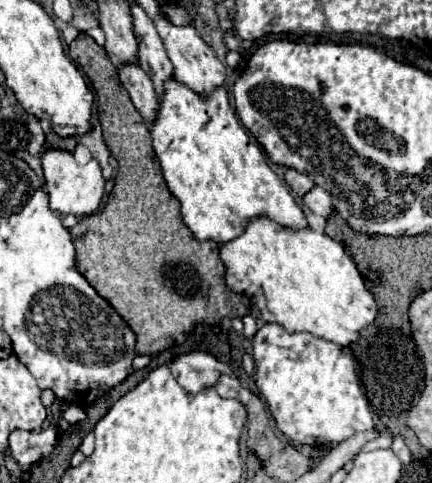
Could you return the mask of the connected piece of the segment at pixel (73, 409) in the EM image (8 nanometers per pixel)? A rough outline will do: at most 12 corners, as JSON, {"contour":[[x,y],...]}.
{"contour":[[71,404],[61,414],[69,424],[77,424],[87,418],[85,410]]}

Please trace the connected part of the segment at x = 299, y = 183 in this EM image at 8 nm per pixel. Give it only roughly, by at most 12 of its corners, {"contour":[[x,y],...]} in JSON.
{"contour":[[297,170],[285,172],[285,182],[297,196],[307,194],[315,184]]}

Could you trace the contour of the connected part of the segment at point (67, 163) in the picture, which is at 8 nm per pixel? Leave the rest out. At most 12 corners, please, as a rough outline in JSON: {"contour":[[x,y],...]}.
{"contour":[[67,150],[41,158],[49,206],[85,216],[103,198],[95,158],[79,166]]}

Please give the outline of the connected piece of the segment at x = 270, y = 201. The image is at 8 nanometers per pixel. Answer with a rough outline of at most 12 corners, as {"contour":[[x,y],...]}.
{"contour":[[165,80],[151,138],[197,240],[307,226],[223,86]]}

